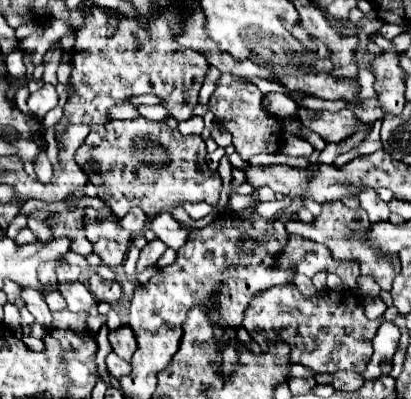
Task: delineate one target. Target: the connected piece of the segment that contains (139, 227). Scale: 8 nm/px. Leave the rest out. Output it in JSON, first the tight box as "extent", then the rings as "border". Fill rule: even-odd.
{"extent":[121,209,149,233],"border":[[[131,209],[123,219],[121,219],[121,225],[129,231],[129,233],[141,233],[143,229],[145,229],[145,225],[147,225],[147,221],[149,221],[149,217],[141,211],[141,209]]]}

